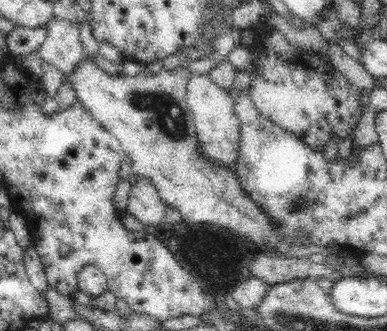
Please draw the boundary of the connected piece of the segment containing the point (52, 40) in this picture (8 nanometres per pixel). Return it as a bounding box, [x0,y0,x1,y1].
[37,16,84,74]

